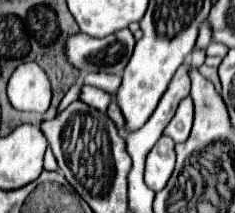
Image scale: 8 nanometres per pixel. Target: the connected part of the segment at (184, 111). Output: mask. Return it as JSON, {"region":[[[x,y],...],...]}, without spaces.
{"region":[[[185,97],[185,99],[179,103],[173,119],[171,119],[169,125],[165,127],[163,135],[175,139],[175,143],[183,143],[183,141],[189,137],[191,123],[193,123],[193,101],[191,101],[191,97]]]}

